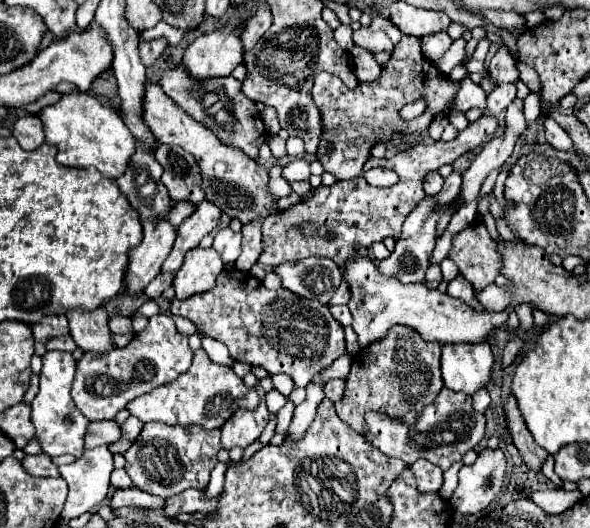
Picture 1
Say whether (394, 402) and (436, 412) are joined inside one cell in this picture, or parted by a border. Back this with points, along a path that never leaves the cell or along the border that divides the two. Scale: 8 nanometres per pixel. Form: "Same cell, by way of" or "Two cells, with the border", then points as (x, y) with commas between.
Two cells, with the border (369, 412), (379, 412), (388, 415), (388, 418), (391, 419), (415, 424), (422, 415), (423, 409), (427, 408), (427, 405), (434, 403), (444, 388)

